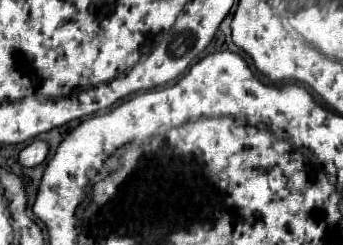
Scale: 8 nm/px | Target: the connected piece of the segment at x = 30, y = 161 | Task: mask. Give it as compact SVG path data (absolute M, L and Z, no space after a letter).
M32 141L26 149L20 153L20 165L24 167L36 167L40 165L48 155L48 143L46 141Z

